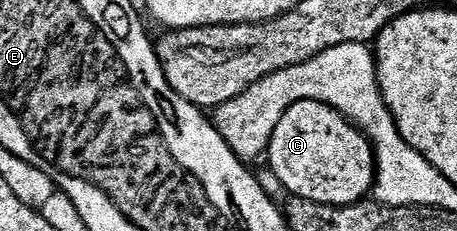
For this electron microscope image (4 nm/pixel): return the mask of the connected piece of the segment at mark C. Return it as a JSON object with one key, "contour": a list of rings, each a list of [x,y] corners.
{"contour":[[[300,100],[284,112],[280,124],[276,124],[276,132],[270,137],[269,158],[268,168],[280,180],[283,191],[295,198],[315,202],[317,206],[352,206],[363,201],[374,188],[373,146],[358,127],[323,102]]]}

